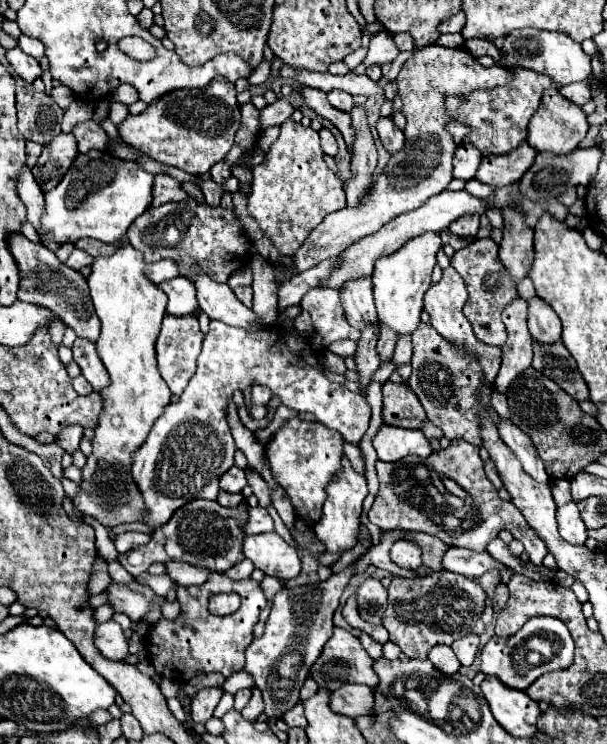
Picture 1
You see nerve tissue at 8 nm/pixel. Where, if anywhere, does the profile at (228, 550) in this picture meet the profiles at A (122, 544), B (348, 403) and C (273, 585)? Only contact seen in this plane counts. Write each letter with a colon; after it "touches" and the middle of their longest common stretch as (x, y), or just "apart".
A: touches (137, 546)
B: touches (180, 507)
C: apart

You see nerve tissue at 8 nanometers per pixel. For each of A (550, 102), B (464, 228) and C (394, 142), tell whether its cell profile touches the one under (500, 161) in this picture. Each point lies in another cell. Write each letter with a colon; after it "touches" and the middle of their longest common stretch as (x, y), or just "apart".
A: touches (531, 146)
B: apart
C: apart

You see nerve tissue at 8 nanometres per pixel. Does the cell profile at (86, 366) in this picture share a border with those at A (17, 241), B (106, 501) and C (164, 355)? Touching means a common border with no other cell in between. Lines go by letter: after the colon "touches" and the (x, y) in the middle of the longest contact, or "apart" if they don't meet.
A: touches (86, 339)
B: touches (104, 366)
C: apart

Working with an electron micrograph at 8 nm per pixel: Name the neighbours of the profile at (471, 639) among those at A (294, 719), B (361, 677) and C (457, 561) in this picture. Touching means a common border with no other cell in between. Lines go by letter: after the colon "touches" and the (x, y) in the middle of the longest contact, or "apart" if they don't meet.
A: apart
B: apart
C: apart

